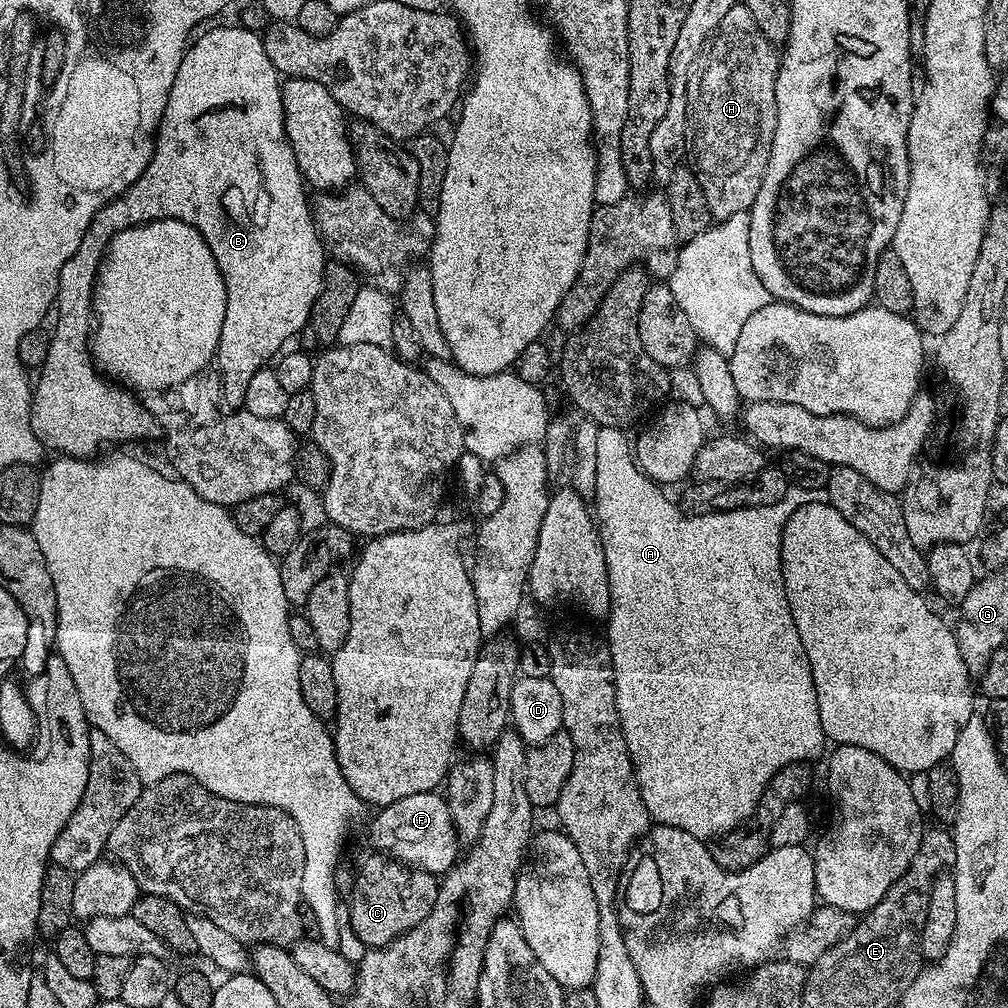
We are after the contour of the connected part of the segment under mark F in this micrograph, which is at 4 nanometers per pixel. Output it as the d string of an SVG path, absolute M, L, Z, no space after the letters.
M433 790L422 794L410 794L410 798L398 798L398 802L383 805L380 812L372 820L372 844L377 853L387 854L405 866L415 866L417 869L433 874L443 874L451 870L457 863L456 848L458 841L456 831L450 818L447 799L439 791Z

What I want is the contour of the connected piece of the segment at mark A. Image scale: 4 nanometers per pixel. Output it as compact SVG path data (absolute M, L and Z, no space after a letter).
M601 427L599 441L599 508L595 511L600 538L606 542L608 554L608 577L610 578L610 598L612 605L608 611L606 643L610 650L614 682L616 683L616 709L620 715L622 734L626 738L629 757L636 773L642 802L649 817L656 824L674 826L708 842L733 828L739 828L760 805L763 789L782 770L791 764L815 761L815 752L825 751L826 737L816 715L816 691L814 678L810 674L810 662L806 650L800 647L798 626L794 626L794 614L786 598L782 578L782 534L790 514L804 504L823 504L827 501L827 487L793 491L773 504L763 504L757 508L732 508L728 512L716 512L710 516L682 514L681 509L670 497L664 497L655 483L634 466L631 455L625 456L618 438L619 429Z

